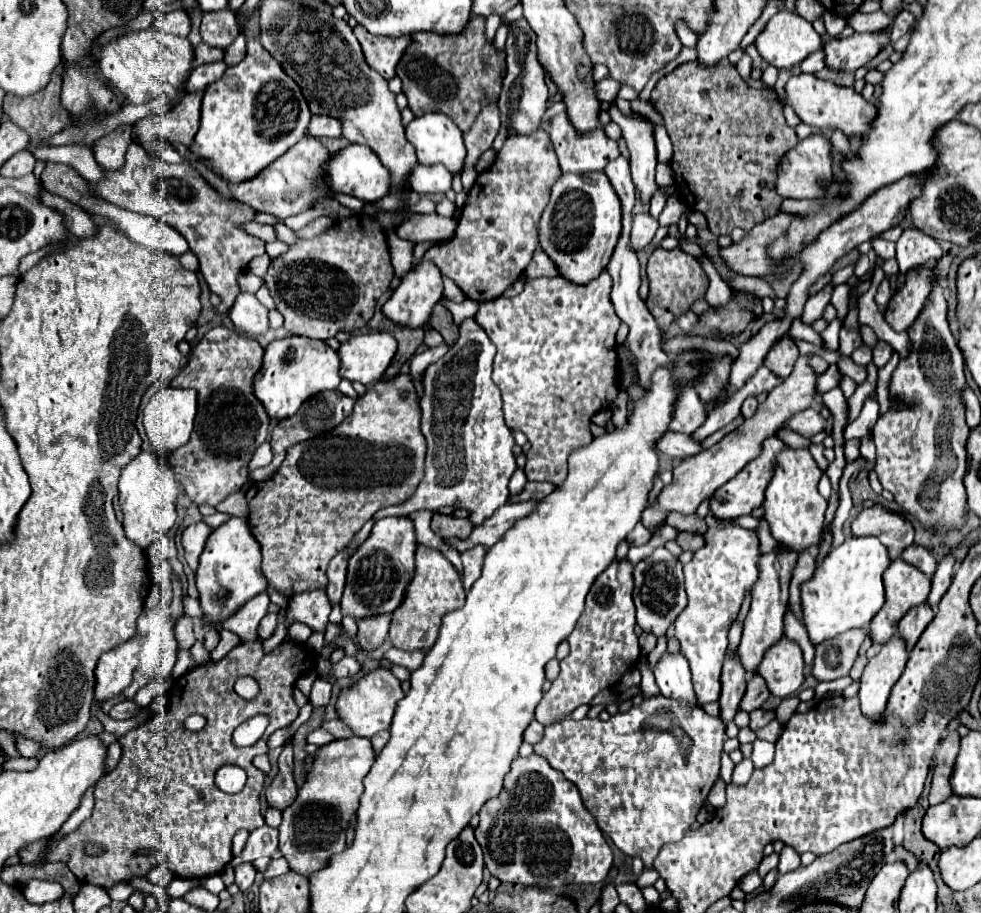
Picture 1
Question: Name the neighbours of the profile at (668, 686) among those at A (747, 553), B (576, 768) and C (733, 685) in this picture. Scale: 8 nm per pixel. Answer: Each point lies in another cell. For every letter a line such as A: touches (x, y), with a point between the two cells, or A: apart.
A: touches (691, 676)
B: touches (678, 702)
C: apart

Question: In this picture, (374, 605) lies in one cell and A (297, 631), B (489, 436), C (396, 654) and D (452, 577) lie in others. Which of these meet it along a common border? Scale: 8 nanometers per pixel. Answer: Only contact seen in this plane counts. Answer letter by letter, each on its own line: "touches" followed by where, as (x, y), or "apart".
A: apart
B: touches (391, 516)
C: apart
D: touches (410, 581)

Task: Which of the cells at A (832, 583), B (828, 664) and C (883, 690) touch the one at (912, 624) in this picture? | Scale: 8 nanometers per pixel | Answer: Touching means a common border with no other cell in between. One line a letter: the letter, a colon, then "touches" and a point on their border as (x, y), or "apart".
A: apart
B: apart
C: touches (903, 641)

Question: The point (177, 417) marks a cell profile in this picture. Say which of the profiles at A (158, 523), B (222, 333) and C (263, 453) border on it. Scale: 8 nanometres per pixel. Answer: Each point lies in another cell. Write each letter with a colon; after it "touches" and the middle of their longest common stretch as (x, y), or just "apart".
A: touches (160, 451)
B: touches (196, 412)
C: apart

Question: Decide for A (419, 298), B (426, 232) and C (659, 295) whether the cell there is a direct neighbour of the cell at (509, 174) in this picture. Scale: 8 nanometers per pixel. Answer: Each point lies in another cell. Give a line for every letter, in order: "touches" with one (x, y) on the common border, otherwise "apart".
A: touches (434, 264)
B: touches (455, 229)
C: apart

